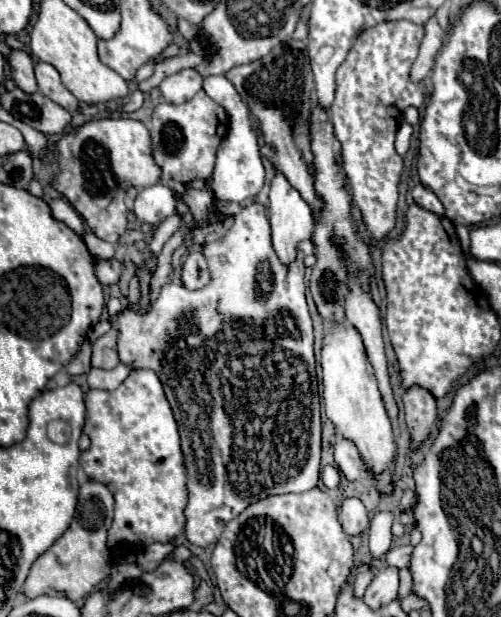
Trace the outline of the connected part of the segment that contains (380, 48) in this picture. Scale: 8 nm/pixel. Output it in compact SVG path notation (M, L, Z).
M386 21L372 29L366 29L356 39L356 45L348 53L344 65L336 71L336 95L330 107L330 119L334 125L336 139L342 145L342 167L352 187L354 205L362 213L362 221L368 229L368 235L374 243L382 241L396 223L396 205L398 205L398 183L404 171L402 157L394 149L394 135L402 117L402 109L408 105L424 105L424 83L410 81L410 67L418 55L420 41L424 37L424 27L410 21Z

